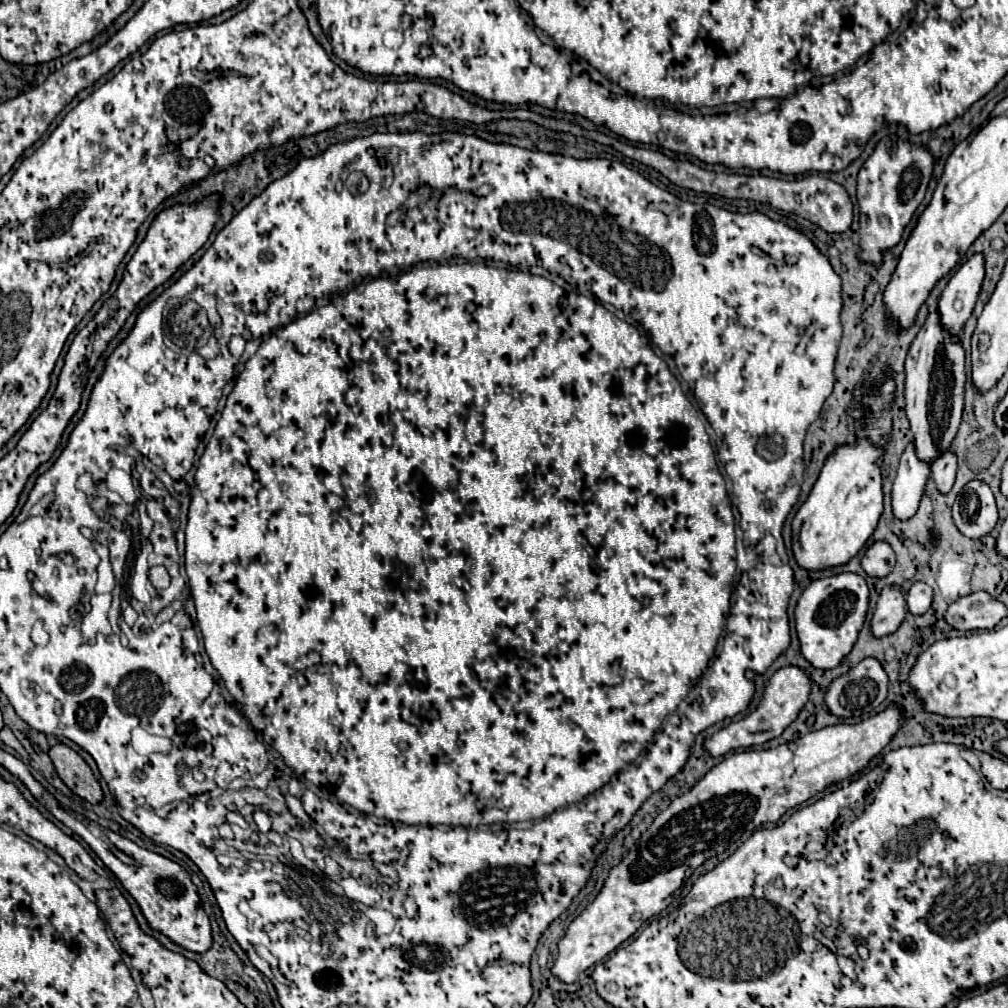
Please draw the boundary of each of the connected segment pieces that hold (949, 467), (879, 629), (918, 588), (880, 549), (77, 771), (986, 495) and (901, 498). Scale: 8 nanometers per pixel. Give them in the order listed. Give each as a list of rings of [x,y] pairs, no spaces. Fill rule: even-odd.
[[[951,452],[943,454],[941,458],[937,458],[937,462],[933,462],[931,478],[933,478],[933,482],[941,494],[947,494],[953,488],[955,470],[957,470],[957,458]]]
[[[885,588],[881,592],[881,598],[873,610],[873,618],[871,618],[871,634],[873,638],[883,638],[889,636],[893,632],[897,632],[897,628],[901,626],[903,618],[905,618],[905,596],[901,594],[899,588]]]
[[[915,582],[907,592],[907,608],[915,616],[925,614],[931,606],[931,600],[933,600],[933,590],[925,582]]]
[[[875,542],[861,558],[861,566],[867,572],[867,576],[883,578],[893,570],[895,554],[887,542]]]
[[[57,744],[49,750],[51,762],[59,774],[59,778],[73,790],[77,796],[87,800],[89,804],[99,804],[103,800],[103,792],[99,782],[95,780],[87,762],[65,744]]]
[[[973,480],[963,488],[953,504],[953,522],[957,530],[971,540],[983,538],[995,528],[997,506],[985,482]]]
[[[909,444],[909,450],[905,450],[905,454],[901,456],[897,476],[891,488],[891,506],[893,506],[893,516],[897,520],[905,522],[917,512],[927,478],[929,478],[929,466],[925,466],[925,462],[921,462],[915,456],[913,444]]]

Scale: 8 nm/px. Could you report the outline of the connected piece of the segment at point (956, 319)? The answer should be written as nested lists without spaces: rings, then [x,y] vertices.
[[[981,252],[973,254],[959,270],[951,276],[939,298],[939,314],[943,326],[951,334],[959,334],[971,316],[981,282],[985,278],[985,256]]]

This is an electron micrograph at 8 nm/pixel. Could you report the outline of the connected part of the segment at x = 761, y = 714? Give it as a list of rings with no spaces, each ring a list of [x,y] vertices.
[[[787,666],[787,668],[781,668],[777,670],[765,684],[765,690],[763,690],[763,698],[759,702],[759,706],[749,714],[745,716],[743,720],[739,722],[733,722],[725,728],[721,728],[719,732],[715,732],[713,736],[705,738],[703,746],[705,750],[709,752],[709,756],[717,758],[717,756],[723,756],[735,748],[749,748],[749,746],[757,746],[757,744],[765,744],[773,738],[777,738],[799,714],[799,710],[805,706],[807,698],[809,698],[809,678],[803,670],[795,668],[795,666]]]

